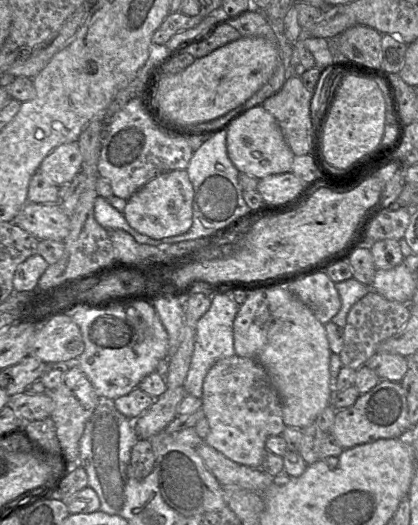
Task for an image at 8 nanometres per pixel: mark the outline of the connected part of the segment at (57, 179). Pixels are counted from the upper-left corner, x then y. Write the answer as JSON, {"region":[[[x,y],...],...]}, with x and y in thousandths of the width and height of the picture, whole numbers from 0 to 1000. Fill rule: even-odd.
{"region":[[[184,270],[144,276],[98,309],[93,326],[139,356],[170,347],[194,326],[196,293]]]}

